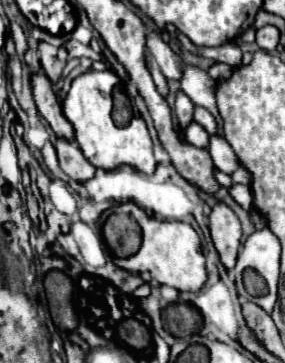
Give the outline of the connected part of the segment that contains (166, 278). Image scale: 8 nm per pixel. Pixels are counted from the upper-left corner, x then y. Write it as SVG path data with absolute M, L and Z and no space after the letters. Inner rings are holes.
M124 203L124 209L128 209L134 219L142 227L142 245L140 251L126 259L114 259L114 263L130 273L150 273L152 279L156 279L160 285L170 285L178 291L200 291L206 283L206 259L200 249L200 237L192 229L190 223L184 221L158 221L150 217L144 209L140 209L134 203Z

